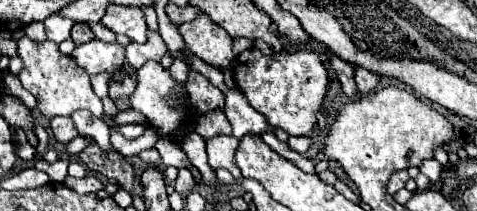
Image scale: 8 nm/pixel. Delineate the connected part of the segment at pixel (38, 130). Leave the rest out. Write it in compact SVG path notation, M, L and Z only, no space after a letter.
M34 123L34 132L38 138L39 145L36 147L36 157L43 158L48 149L48 134L40 124Z

